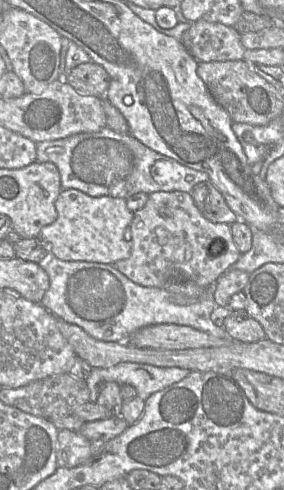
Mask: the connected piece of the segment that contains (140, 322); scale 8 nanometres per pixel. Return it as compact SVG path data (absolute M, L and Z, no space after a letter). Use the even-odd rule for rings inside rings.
M48 252L38 265L50 280L40 304L56 317L79 326L96 340L127 344L127 339L135 331L156 324L185 325L219 338L228 337L224 327L216 326L210 318L217 306L215 284L207 287L204 297L196 303L177 305L169 301L164 288L136 284L111 264L63 261Z

